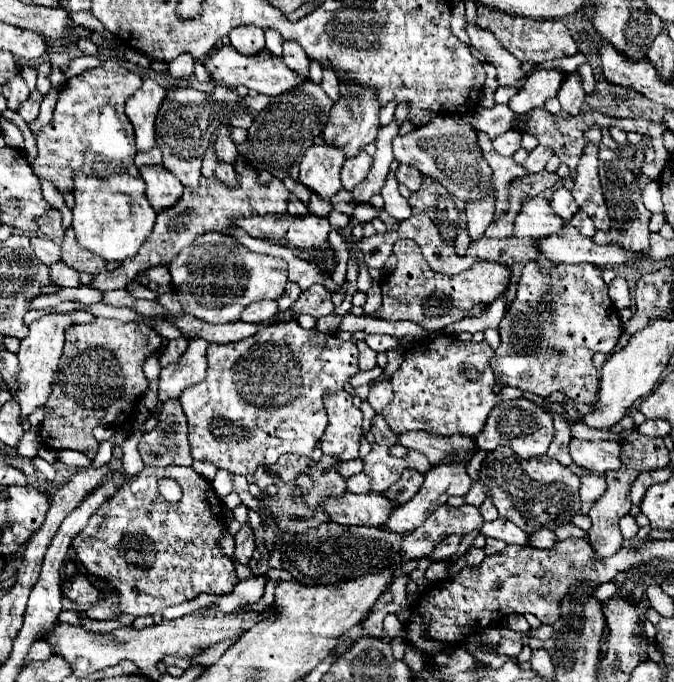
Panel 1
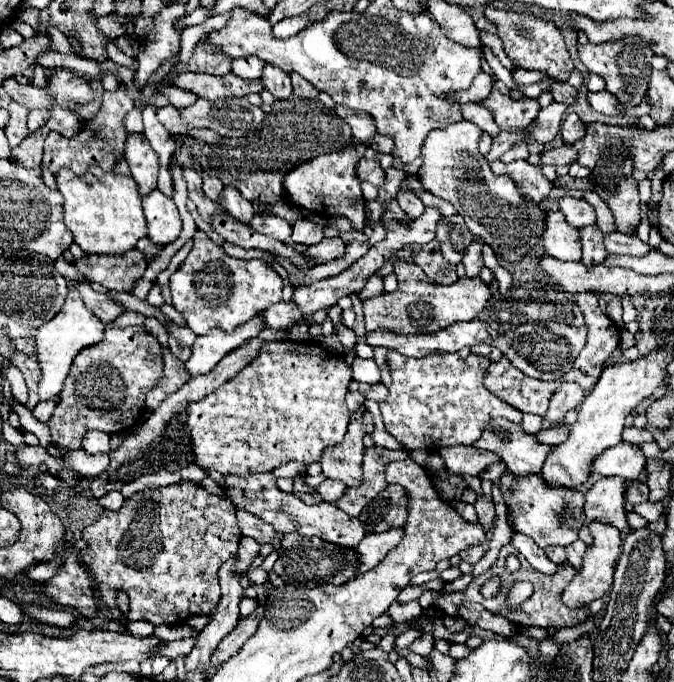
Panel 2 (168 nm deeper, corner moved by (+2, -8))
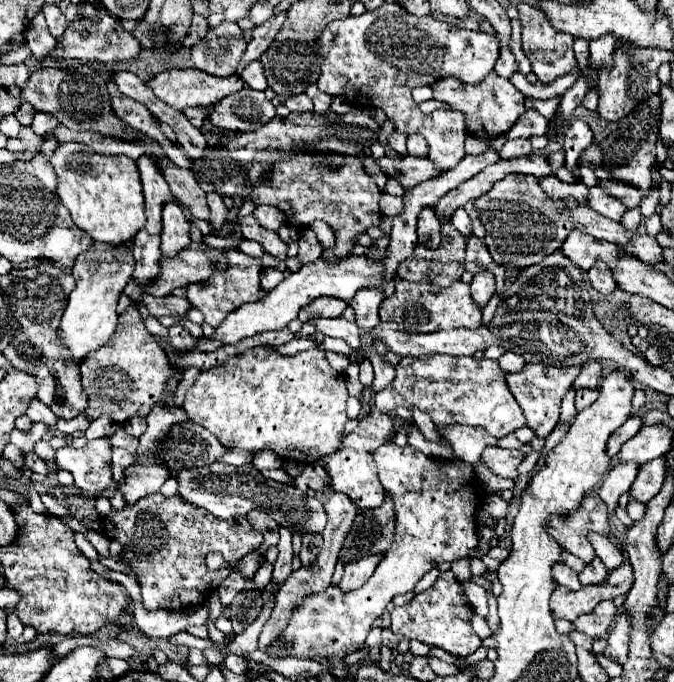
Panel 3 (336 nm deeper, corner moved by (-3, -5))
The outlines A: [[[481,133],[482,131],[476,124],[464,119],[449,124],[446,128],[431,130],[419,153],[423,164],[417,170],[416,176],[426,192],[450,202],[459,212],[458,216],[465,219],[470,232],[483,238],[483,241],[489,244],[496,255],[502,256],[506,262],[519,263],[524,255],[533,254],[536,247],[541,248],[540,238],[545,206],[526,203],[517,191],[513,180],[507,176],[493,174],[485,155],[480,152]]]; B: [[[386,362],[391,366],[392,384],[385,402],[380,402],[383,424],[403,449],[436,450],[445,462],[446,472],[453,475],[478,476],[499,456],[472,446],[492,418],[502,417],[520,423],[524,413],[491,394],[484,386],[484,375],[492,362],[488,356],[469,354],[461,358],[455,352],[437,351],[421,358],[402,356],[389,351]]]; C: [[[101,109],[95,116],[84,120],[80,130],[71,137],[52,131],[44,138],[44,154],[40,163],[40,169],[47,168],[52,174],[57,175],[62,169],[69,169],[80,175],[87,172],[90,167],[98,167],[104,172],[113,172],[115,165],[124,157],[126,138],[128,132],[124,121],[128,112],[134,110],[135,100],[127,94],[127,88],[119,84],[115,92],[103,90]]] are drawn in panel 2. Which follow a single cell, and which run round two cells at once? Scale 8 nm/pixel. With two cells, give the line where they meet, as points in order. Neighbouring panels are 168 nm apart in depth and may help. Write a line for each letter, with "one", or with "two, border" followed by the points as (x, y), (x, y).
A: one
B: two, border (471, 445), (457, 443), (435, 449)
C: one

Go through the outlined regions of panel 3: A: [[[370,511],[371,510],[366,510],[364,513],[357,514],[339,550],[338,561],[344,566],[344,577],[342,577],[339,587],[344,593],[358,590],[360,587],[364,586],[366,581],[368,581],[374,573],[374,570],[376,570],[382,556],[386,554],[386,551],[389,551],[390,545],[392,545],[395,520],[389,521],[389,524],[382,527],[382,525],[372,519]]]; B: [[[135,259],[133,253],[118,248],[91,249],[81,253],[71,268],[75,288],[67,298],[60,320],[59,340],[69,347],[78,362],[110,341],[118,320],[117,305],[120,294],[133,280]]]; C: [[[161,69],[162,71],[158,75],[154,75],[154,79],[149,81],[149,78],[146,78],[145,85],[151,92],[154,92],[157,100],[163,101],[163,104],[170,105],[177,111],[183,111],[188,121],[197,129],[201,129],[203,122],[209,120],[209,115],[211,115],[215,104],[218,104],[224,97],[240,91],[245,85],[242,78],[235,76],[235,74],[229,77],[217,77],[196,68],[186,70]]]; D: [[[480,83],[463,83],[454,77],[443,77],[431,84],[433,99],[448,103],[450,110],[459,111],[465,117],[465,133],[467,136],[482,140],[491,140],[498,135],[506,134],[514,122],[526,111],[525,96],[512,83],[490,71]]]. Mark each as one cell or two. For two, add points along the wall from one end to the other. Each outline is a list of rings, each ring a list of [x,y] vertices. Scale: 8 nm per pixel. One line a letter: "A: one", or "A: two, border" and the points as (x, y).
A: two, border (381, 556), (362, 556), (359, 559), (351, 560), (344, 566)
B: one
C: two, border (213, 106), (188, 107), (183, 111)
D: one

